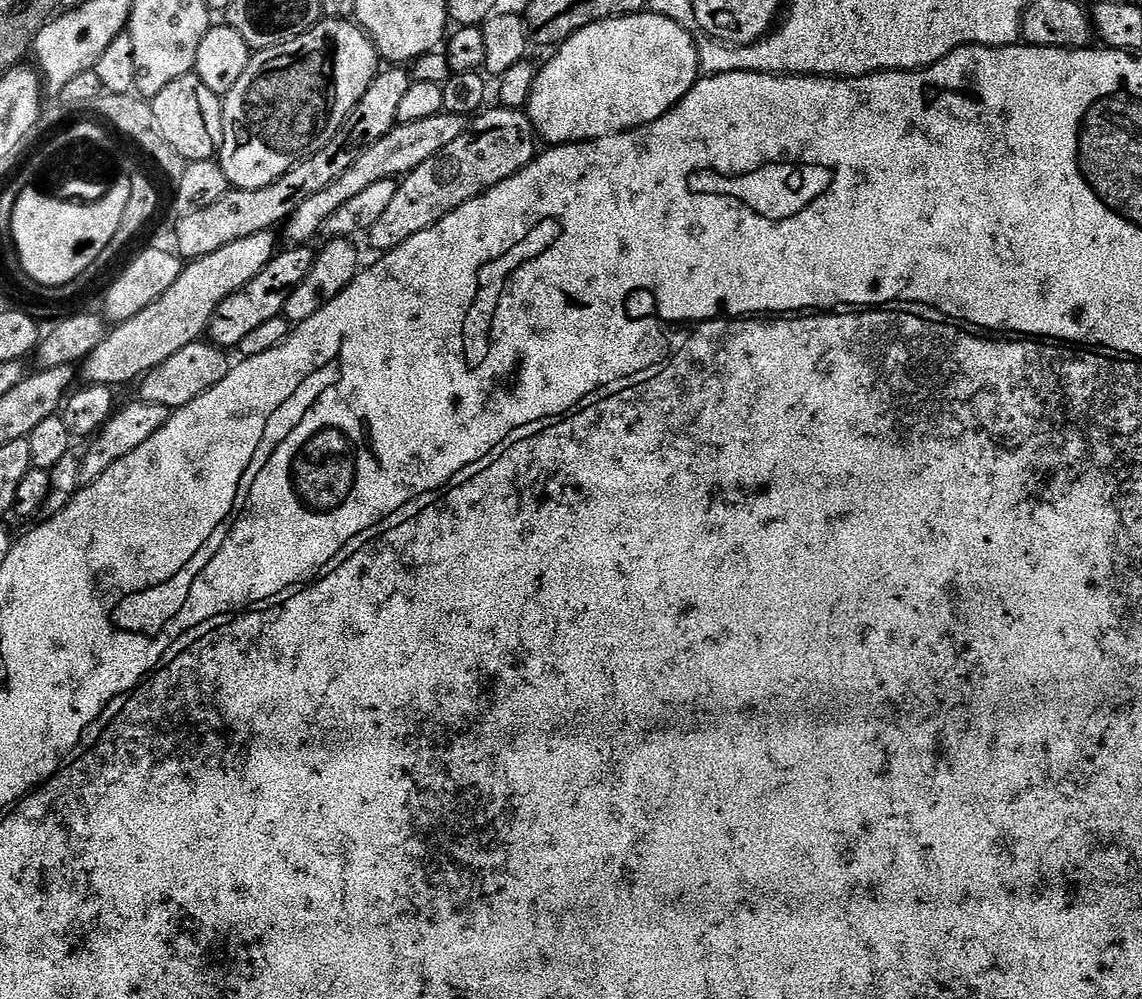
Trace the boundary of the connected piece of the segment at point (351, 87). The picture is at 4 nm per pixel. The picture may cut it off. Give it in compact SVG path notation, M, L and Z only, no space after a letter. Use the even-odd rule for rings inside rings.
M321 19L306 34L287 40L273 48L259 49L249 59L238 82L223 97L224 137L220 143L218 163L233 189L245 192L270 186L295 164L312 156L346 122L354 106L366 94L378 71L378 53L368 33L352 20Z

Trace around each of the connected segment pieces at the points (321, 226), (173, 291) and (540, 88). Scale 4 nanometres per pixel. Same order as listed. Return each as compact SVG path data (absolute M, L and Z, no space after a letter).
M445 111L433 114L431 118L422 118L418 122L397 123L390 130L390 134L382 134L382 138L378 138L378 142L374 142L374 146L364 148L362 154L358 154L358 162L354 162L354 166L350 166L350 170L346 170L340 177L334 178L334 182L330 182L330 186L326 186L326 190L314 194L314 198L306 198L306 202L302 202L294 214L288 217L284 224L284 230L292 240L290 242L296 246L311 245L313 243L311 240L325 231L327 220L346 202L349 202L350 198L357 197L362 190L368 189L374 182L382 182L383 179L399 181L414 170L418 170L418 166L422 166L422 162L430 162L430 158L434 158L434 154L446 150L446 146L450 146L450 142L460 138L467 130L469 123L469 117Z
M269 230L250 234L250 238L238 238L238 242L230 242L230 246L222 246L222 250L214 250L214 254L206 254L202 258L185 263L182 274L178 274L178 282L162 294L146 310L138 310L134 318L117 323L116 328L107 333L104 341L88 357L82 361L85 381L88 384L128 384L139 381L154 366L162 366L166 358L178 354L182 346L190 346L195 340L207 333L212 316L222 306L230 294L240 292L255 278L277 255L275 231Z
M647 10L639 12L636 16L616 16L612 20L599 20L596 24L591 24L582 30L578 30L553 52L556 53L545 62L544 68L542 64L542 67L537 71L534 90L530 94L526 109L532 129L543 143L545 140L545 145L548 146L580 144L584 140L597 140L603 136L612 136L615 132L628 132L632 128L640 128L644 124L654 122L658 118L662 118L662 114L666 114L671 110L696 85L696 81L701 75L693 33L687 32L682 26L678 26L678 22L670 22L670 18L662 18L658 14Z

